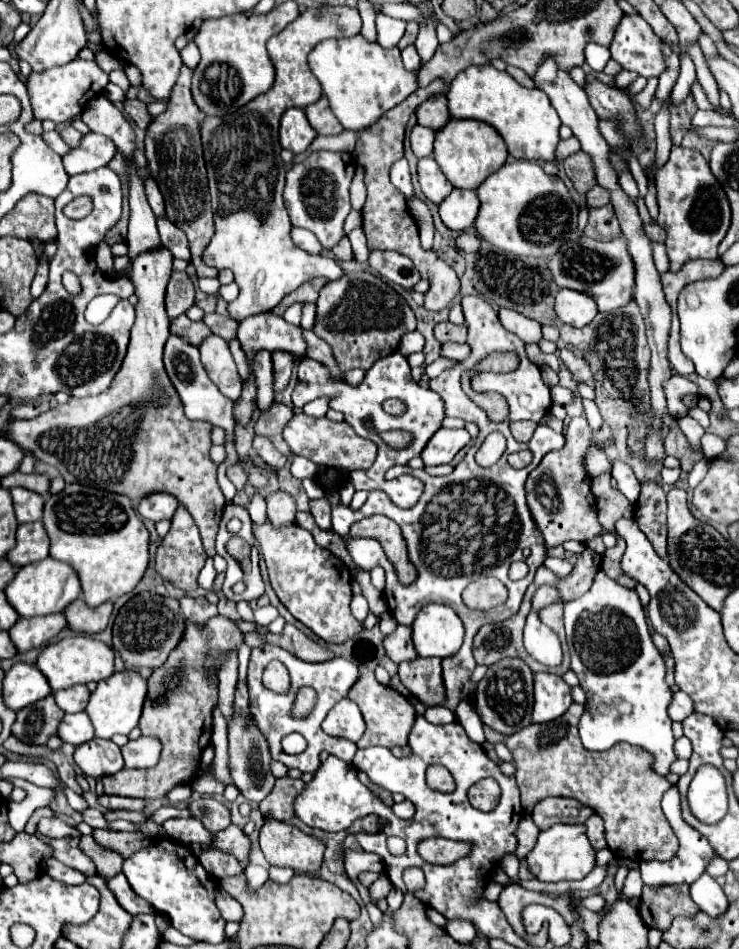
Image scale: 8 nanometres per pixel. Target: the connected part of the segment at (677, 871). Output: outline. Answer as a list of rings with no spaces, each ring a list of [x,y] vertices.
[[[674,784],[666,794],[664,794],[664,800],[662,800],[662,810],[670,822],[670,826],[674,828],[674,834],[678,836],[680,840],[680,850],[678,854],[668,860],[668,862],[640,862],[640,872],[642,872],[642,880],[646,886],[650,888],[660,888],[660,886],[674,886],[674,884],[692,884],[694,880],[698,880],[704,872],[704,868],[708,866],[708,862],[714,858],[714,850],[710,848],[708,840],[696,832],[692,826],[688,826],[684,820],[682,820],[682,808],[680,808],[680,792],[678,792],[678,786]]]

